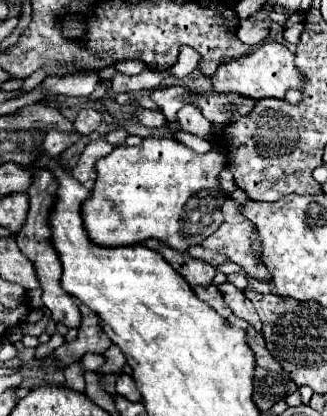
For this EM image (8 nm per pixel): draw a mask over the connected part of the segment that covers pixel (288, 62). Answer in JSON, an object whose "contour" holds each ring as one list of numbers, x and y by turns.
{"contour":[[265,42,257,50,247,56,239,56,221,64,213,74,213,90,215,92,237,92,241,96,261,100,261,98,279,98,283,100,287,90,301,90,305,86,305,76,301,76,295,66,293,52,279,42]]}

